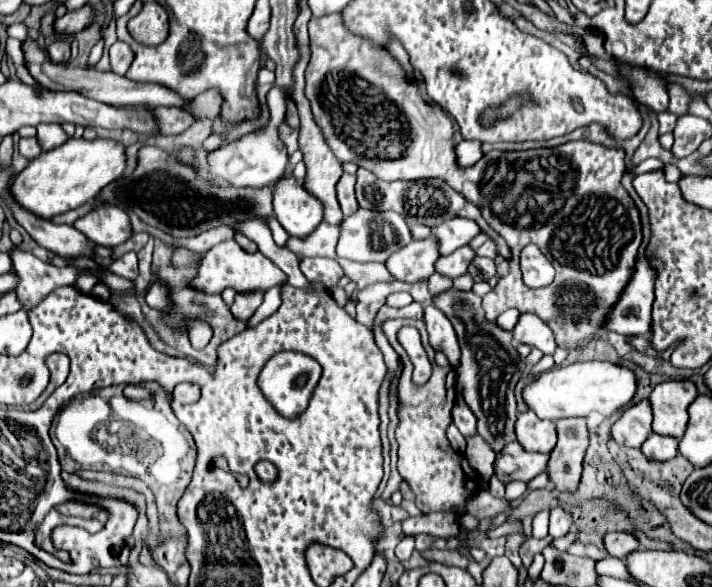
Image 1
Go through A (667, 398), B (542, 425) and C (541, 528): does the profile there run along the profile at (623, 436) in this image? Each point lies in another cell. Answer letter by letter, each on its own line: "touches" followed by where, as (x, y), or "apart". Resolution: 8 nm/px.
A: touches (652, 414)
B: apart
C: apart

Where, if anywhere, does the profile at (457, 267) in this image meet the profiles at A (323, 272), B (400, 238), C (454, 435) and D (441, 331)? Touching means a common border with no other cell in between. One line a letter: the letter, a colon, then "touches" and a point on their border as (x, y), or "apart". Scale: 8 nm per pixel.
A: apart
B: apart
C: apart
D: apart

